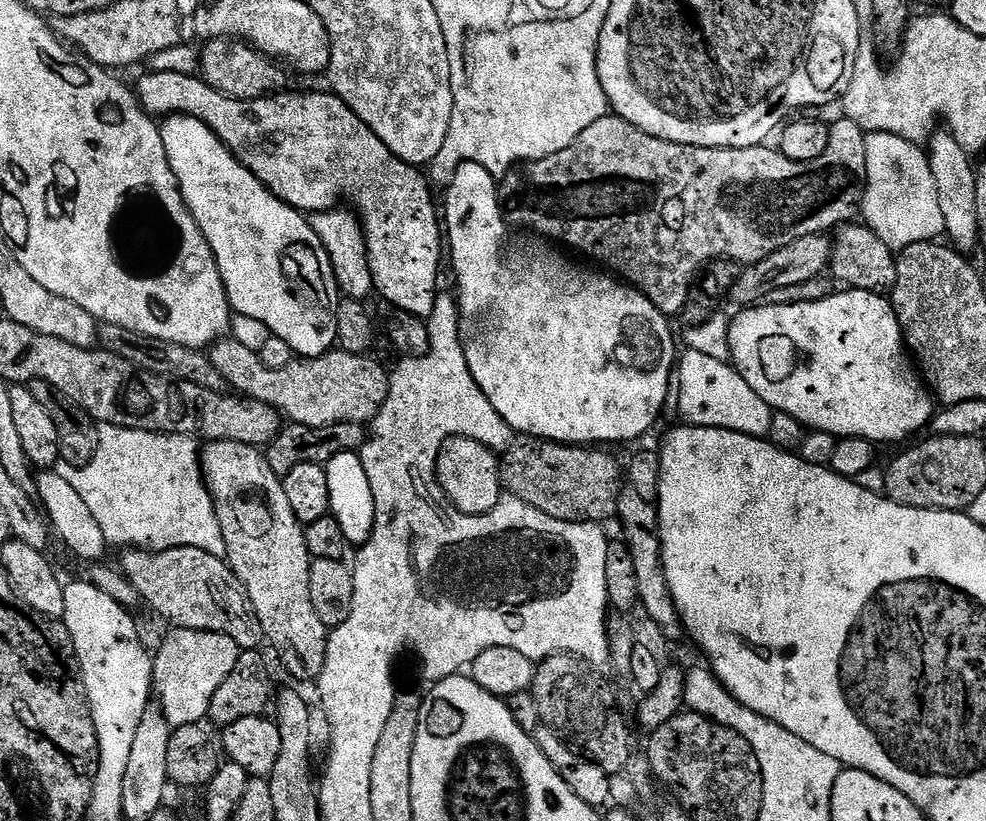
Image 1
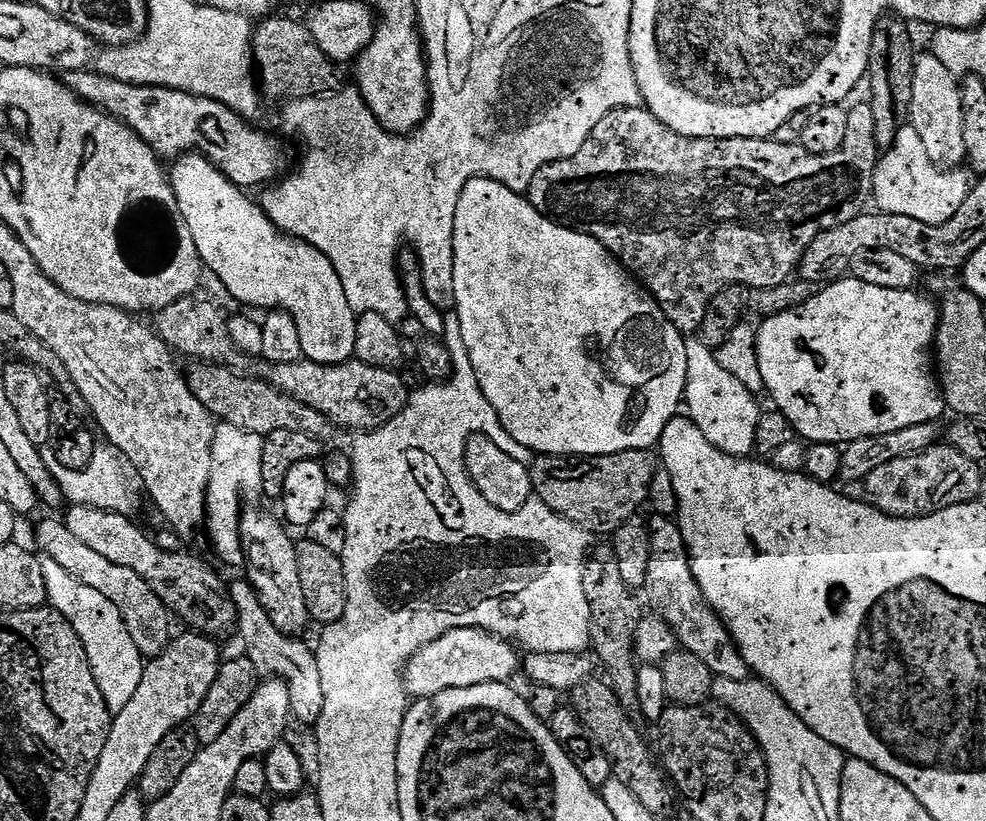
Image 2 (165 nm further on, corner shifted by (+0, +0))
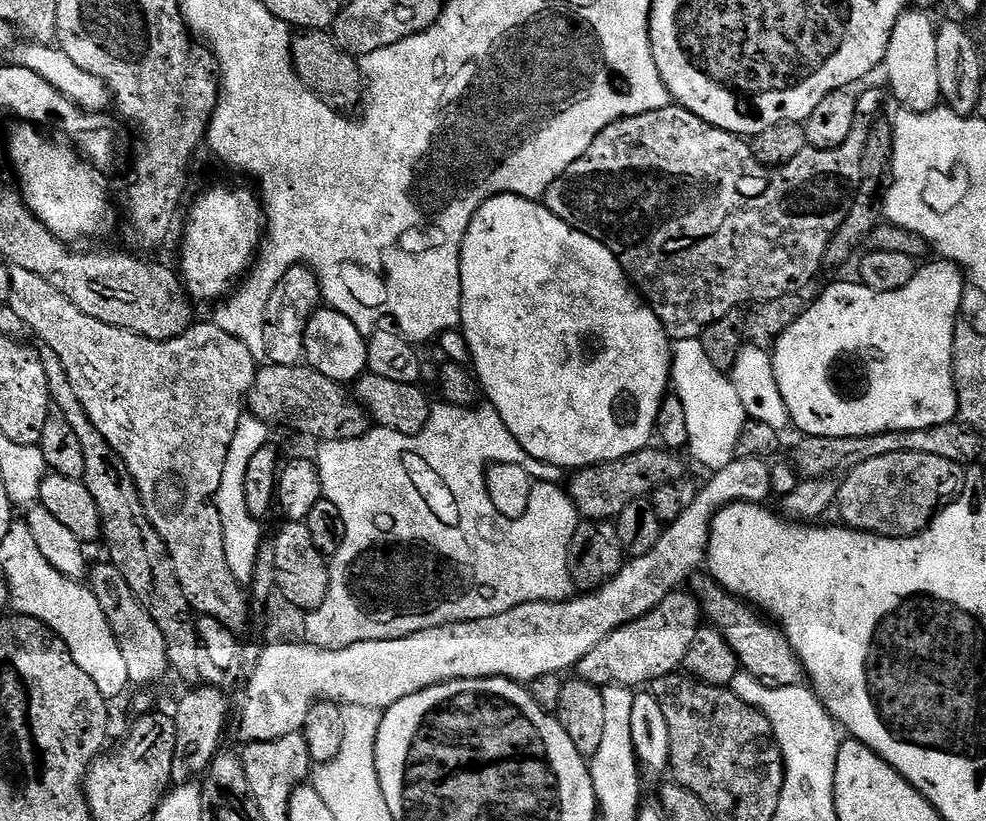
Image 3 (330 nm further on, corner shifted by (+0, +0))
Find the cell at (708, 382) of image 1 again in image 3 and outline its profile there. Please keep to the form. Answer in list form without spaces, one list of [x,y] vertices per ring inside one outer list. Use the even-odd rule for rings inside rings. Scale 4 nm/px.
[[[699,339],[675,341],[671,383],[674,385],[674,394],[686,410],[687,451],[692,451],[693,458],[702,467],[708,468],[707,470],[730,466],[730,462],[737,457],[736,447],[740,441],[744,425],[749,423],[750,417],[748,411],[744,409],[742,398],[738,396],[738,390],[734,390],[731,379],[716,369],[714,362],[706,354],[704,345]]]

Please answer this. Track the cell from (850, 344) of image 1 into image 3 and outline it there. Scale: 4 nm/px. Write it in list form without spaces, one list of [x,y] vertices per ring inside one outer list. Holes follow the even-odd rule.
[[[943,258],[925,268],[917,267],[910,286],[902,286],[902,290],[879,292],[859,282],[830,285],[820,300],[813,299],[802,318],[776,339],[772,352],[791,423],[797,424],[805,437],[858,438],[890,430],[926,430],[957,419],[960,402],[952,362],[965,291],[965,269]]]

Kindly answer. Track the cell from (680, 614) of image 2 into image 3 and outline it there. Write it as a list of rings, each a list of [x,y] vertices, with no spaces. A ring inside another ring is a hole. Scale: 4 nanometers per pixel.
[[[697,575],[695,584],[697,589],[695,588],[694,595],[700,601],[703,613],[707,619],[708,616],[712,619],[709,620],[711,627],[720,629],[726,640],[730,642],[743,671],[754,674],[773,686],[794,686],[805,683],[806,671],[800,662],[799,654],[790,646],[790,642],[779,627],[769,623],[753,605],[725,592],[711,575]]]

